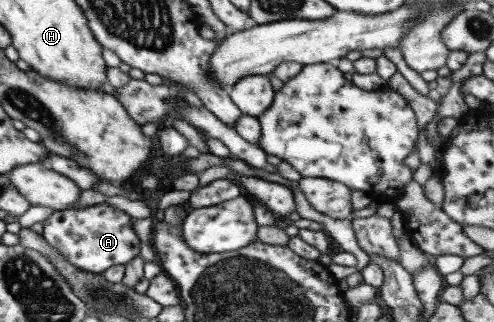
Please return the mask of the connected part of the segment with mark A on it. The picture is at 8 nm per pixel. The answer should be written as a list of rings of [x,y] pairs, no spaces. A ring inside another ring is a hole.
[[[108,203],[79,209],[56,210],[43,221],[43,237],[46,243],[58,249],[58,253],[88,273],[103,273],[113,265],[125,265],[139,257],[140,239],[132,225],[134,218]]]

